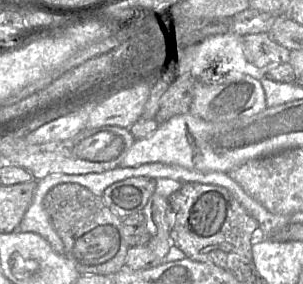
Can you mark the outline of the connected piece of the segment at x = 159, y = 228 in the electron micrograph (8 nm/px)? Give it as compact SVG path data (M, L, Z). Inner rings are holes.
M153 194L144 207L147 229L152 238L168 238L174 223L174 211L170 208L169 198Z

